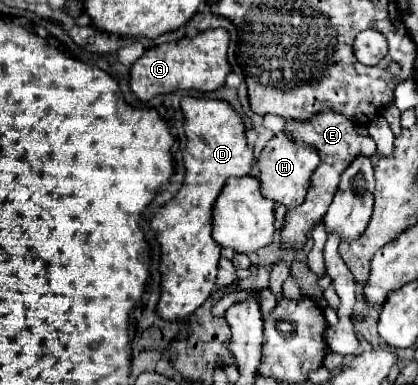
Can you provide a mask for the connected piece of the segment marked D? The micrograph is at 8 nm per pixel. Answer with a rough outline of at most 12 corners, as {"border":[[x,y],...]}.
{"border":[[185,96],[183,186],[149,218],[167,322],[215,292],[211,210],[253,150],[227,102]]}

